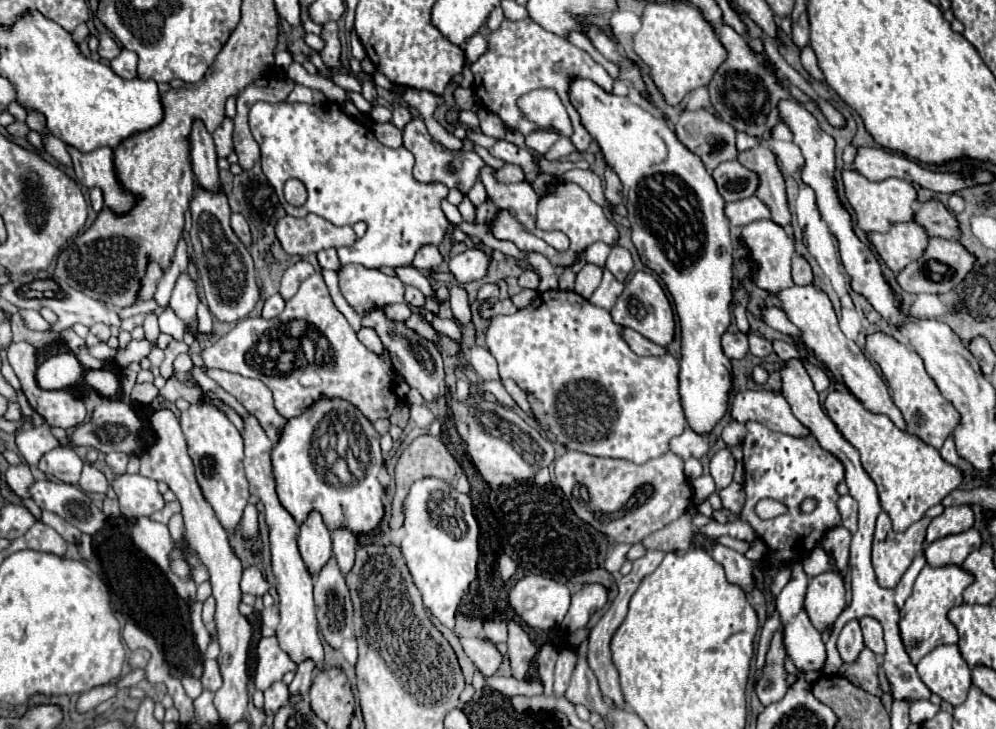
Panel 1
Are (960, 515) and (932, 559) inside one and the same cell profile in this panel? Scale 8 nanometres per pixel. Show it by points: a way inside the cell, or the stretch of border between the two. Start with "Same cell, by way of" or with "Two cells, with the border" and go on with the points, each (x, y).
Two cells, with the border (924, 546), (928, 546), (938, 539), (957, 535), (973, 528)

